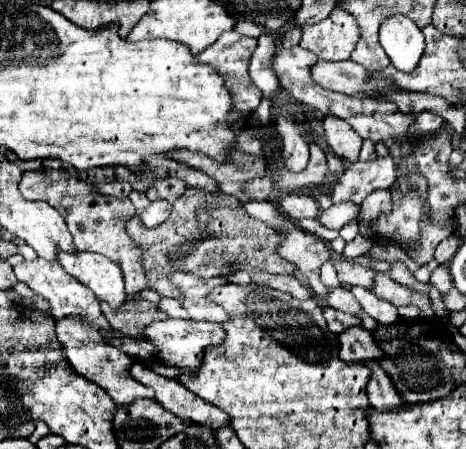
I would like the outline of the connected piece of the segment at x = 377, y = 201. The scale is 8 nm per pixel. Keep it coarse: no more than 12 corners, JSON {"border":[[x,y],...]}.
{"border":[[387,190],[371,192],[358,216],[360,234],[377,242],[373,218],[391,210]]}

